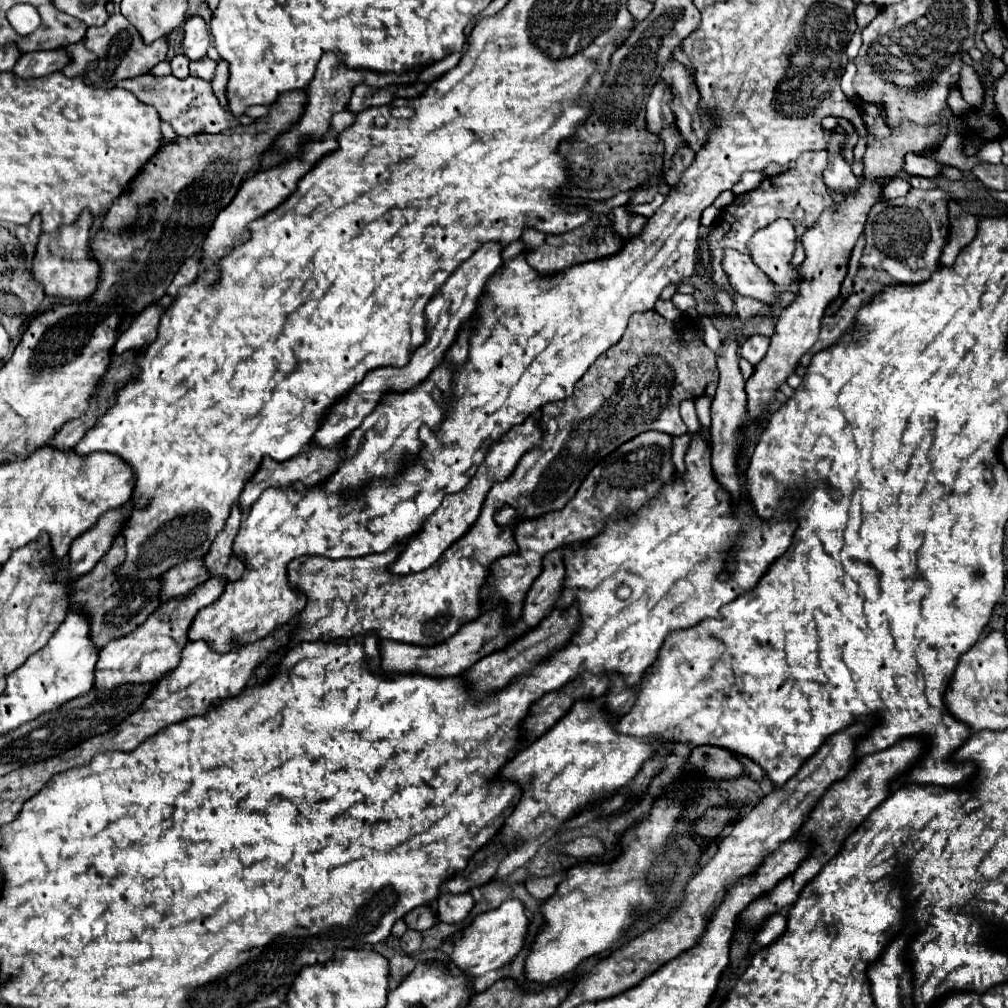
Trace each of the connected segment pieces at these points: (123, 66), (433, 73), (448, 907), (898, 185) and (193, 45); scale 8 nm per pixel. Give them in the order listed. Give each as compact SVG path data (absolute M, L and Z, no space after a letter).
M113 13L107 19L105 25L101 25L101 27L89 27L85 39L81 39L81 43L67 45L65 51L67 51L67 55L69 55L71 61L61 71L67 77L81 75L87 85L103 87L103 89L113 89L117 81L145 75L159 61L165 61L167 59L167 51L169 51L169 37L165 35L165 39L157 39L157 41L153 41L153 43L147 45L141 39L139 31L121 13Z
M462 51L461 53L451 53L451 55L447 56L445 59L442 59L441 61L434 63L433 65L427 66L427 68L425 68L419 74L416 83L419 83L419 81L427 84L431 83L436 77L439 77L443 73L455 67L459 63L463 52L464 51Z
M439 895L437 899L437 917L445 923L463 921L473 909L473 897L465 895Z
M891 179L889 183L887 183L887 187L885 187L885 199L889 199L889 197L901 197L901 195L905 195L907 191L911 189L911 185L905 181L905 179Z
M193 15L185 21L185 39L183 39L183 49L185 49L185 55L195 61L195 59L201 59L205 53L207 53L207 47L211 43L211 35L209 35L209 29L207 29L207 23Z

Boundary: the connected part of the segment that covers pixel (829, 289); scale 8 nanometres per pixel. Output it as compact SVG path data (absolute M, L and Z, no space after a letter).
M861 179L853 191L843 193L843 201L833 211L823 211L817 223L803 233L801 243L805 249L805 261L799 267L799 275L801 275L799 291L795 301L789 307L779 311L775 333L771 335L769 351L761 359L761 363L755 365L755 373L747 381L745 391L749 397L749 403L747 403L749 417L759 419L761 415L769 413L769 405L775 399L775 391L795 371L799 357L807 353L817 341L821 317L829 307L829 303L841 291L841 283L847 275L847 265L849 265L853 247L859 235L863 233L863 225L869 209L883 199L883 187L885 183L865 183L865 179Z

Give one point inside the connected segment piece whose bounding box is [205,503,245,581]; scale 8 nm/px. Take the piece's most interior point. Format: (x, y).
(221, 560)

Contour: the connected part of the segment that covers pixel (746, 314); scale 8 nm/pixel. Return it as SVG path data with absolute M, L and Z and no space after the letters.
M733 293L733 301L735 301L735 309L737 309L741 321L747 321L753 313L763 312L769 314L771 312L768 305L755 299L749 299L749 297L741 297L737 293Z

